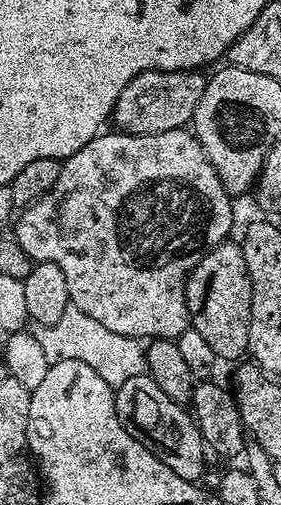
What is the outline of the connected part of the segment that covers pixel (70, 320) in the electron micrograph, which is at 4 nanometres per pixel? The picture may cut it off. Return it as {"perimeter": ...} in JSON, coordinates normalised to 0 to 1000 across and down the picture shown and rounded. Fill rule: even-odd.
{"perimeter":[[[256,604],[231,614],[224,628],[210,628],[210,636],[174,648],[142,650],[139,673],[153,699],[174,713],[295,715],[295,723],[324,723],[324,731],[338,731],[338,739],[352,739],[352,747],[367,747],[367,754],[381,754],[381,762],[406,770],[438,762],[438,754],[466,754],[466,747],[520,741],[505,673],[395,659],[395,651],[352,644],[352,636],[310,628],[278,608]]]}

